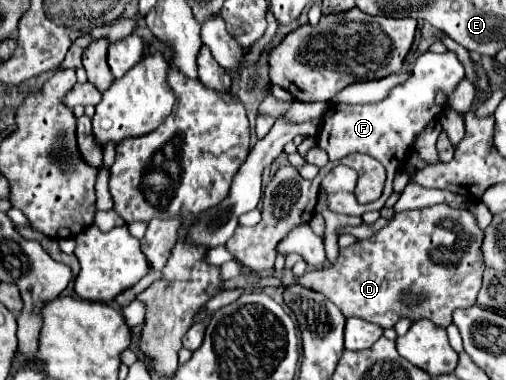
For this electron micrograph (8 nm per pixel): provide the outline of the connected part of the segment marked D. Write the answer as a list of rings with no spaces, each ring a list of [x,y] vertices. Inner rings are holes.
[[[446,204],[406,210],[394,214],[390,224],[372,238],[342,248],[336,264],[324,266],[322,270],[310,270],[304,276],[294,278],[294,284],[328,296],[346,318],[356,316],[382,328],[394,328],[402,316],[412,322],[428,318],[446,328],[452,324],[452,310],[476,304],[484,272],[480,252],[482,240],[484,232],[478,228],[476,216],[470,210],[456,210]],[[408,286],[426,294],[424,306],[404,308],[400,304],[392,290],[404,290]]]

